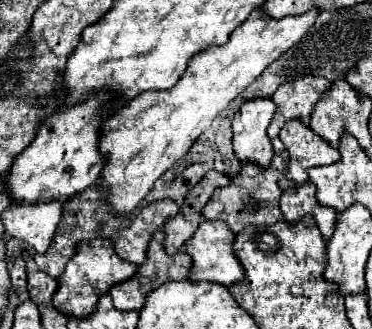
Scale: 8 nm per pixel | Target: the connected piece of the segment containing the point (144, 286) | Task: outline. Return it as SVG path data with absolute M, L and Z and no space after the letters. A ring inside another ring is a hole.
M153 237L151 243L149 243L149 249L147 249L147 261L139 267L137 275L133 275L131 279L115 285L111 289L111 299L113 299L113 305L119 309L119 311L141 311L143 305L145 305L145 299L147 295L157 289L159 285L167 283L167 281L183 281L189 277L189 271L191 271L191 257L185 255L185 253L177 253L173 257L169 257L163 249L163 239L161 237ZM187 263L187 267L185 267Z

